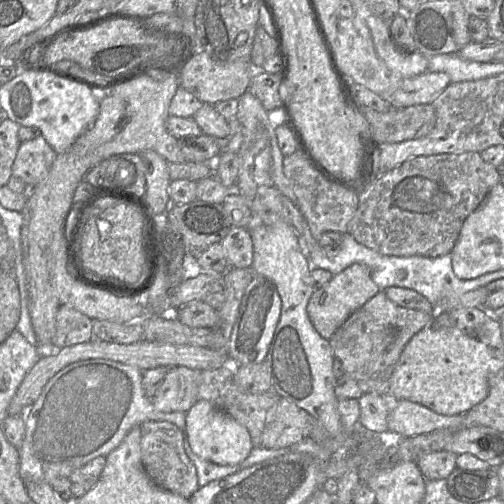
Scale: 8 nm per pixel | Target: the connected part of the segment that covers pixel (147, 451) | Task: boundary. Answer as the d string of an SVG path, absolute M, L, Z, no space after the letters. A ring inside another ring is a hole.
M147 421L140 425L141 459L145 472L159 488L190 498L199 488L194 465L184 450L184 433L166 421Z

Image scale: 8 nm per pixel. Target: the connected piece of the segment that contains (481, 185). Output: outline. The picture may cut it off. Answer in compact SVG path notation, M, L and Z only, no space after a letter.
M479 152L443 153L410 158L394 169L374 177L371 182L360 184L357 191L359 204L355 215L348 225L348 231L356 241L364 246L388 256L424 256L439 257L450 254L461 231L465 219L488 197L491 189L501 180L501 173L496 166L485 162Z

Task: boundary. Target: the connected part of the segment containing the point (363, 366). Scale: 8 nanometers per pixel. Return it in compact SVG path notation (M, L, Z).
M379 291L332 335L329 344L333 356L342 363L345 373L358 382L363 394L388 397L390 378L404 347L432 321L434 314L400 307L388 299L384 291Z

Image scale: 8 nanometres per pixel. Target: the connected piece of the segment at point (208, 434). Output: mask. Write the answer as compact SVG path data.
M198 400L186 413L185 433L192 451L203 460L217 465L238 465L254 447L244 426L206 400Z

